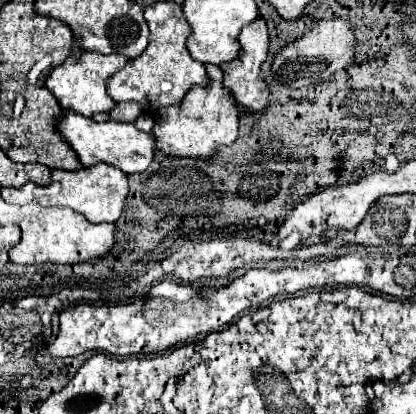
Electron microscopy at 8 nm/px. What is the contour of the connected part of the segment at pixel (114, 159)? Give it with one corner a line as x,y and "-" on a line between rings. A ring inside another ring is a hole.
61,108
63,116
57,122
57,130
63,136
63,140
75,150
77,158
85,168
95,166
99,162
107,162
125,174
135,174
143,172
151,160
153,160
153,150
155,150
155,140
151,134
141,132
135,128
131,122
95,122
93,118
75,114
73,110

